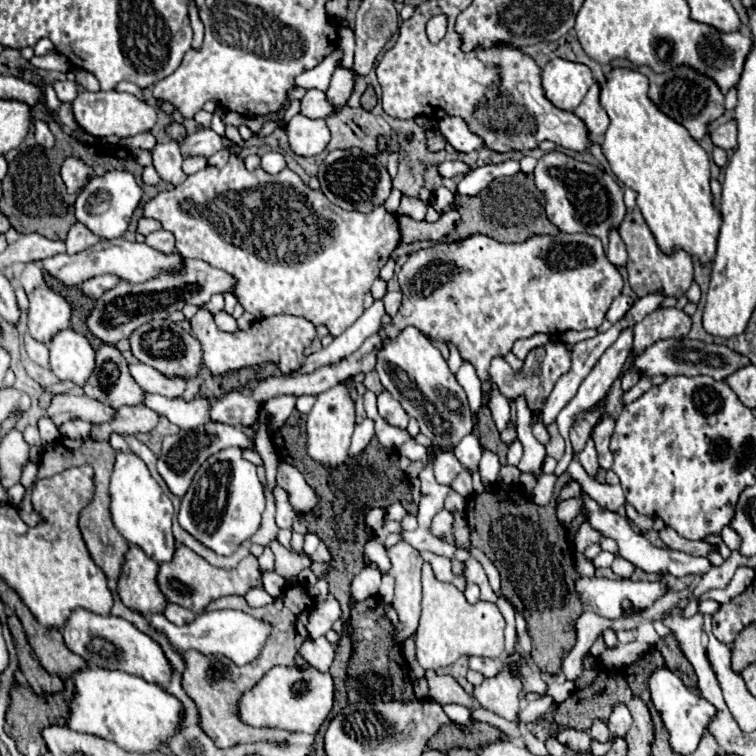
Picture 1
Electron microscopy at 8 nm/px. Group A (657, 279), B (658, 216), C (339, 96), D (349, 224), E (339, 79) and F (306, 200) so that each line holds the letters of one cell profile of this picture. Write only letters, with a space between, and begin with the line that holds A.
A
B
C E
D F

